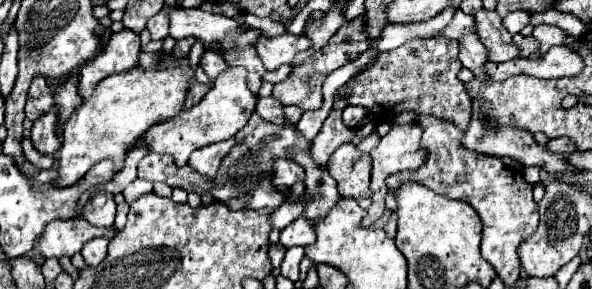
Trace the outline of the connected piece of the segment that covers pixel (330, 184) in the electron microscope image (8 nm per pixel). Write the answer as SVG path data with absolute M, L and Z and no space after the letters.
M298 153L298 157L294 157L294 161L298 165L302 165L302 169L306 173L304 175L306 193L314 195L314 199L306 203L306 217L308 219L324 217L330 211L330 207L334 207L340 201L336 181L330 177L326 167L314 165L314 159L310 157L310 153Z

